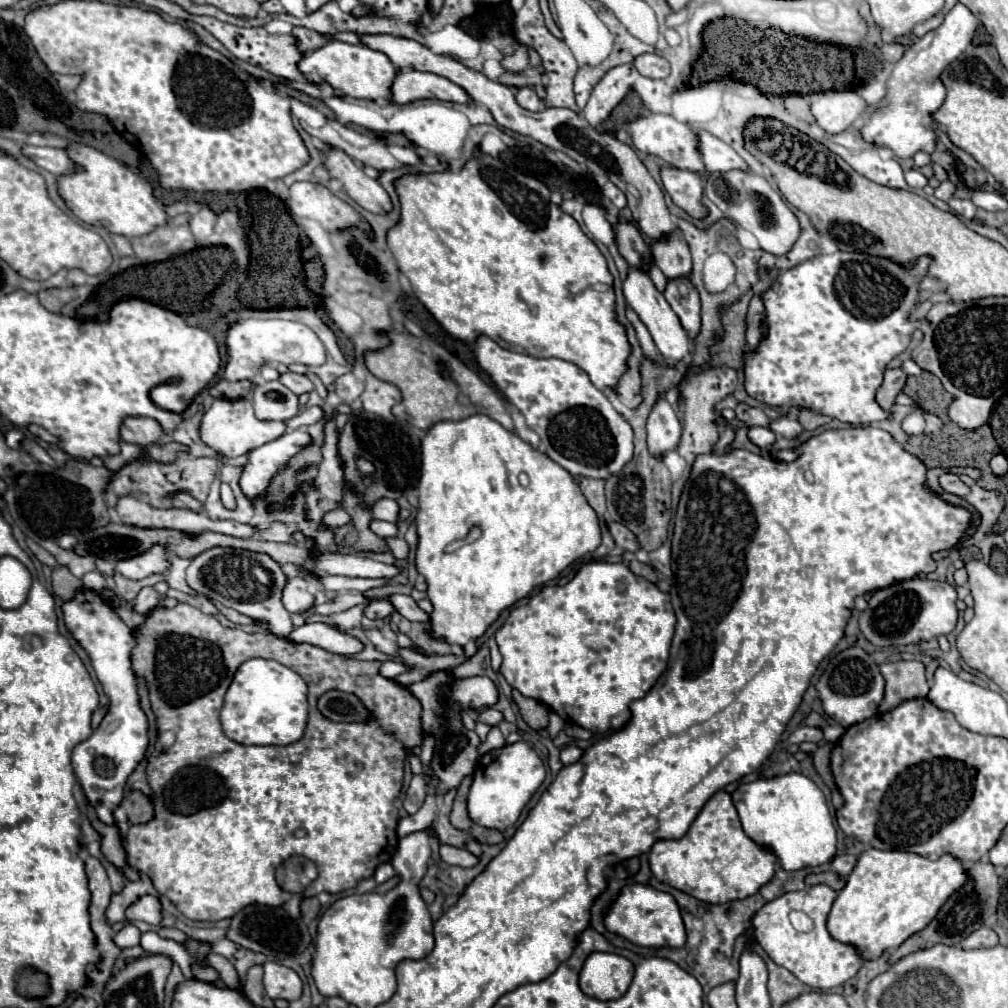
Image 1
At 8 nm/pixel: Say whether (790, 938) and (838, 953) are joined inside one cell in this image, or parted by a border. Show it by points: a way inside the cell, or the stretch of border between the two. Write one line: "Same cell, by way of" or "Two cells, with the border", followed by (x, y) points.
Same cell, by way of (811, 951)

